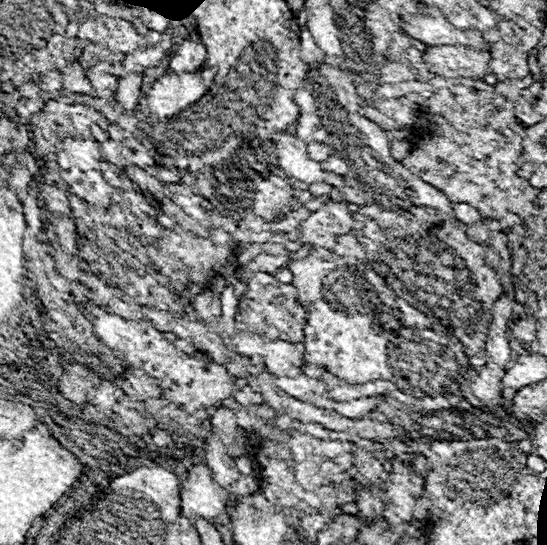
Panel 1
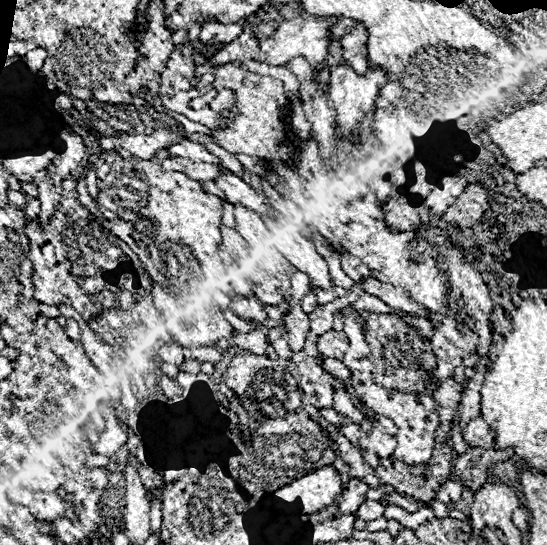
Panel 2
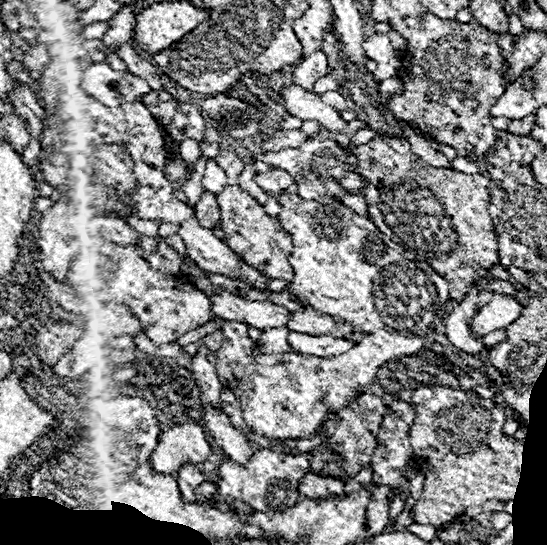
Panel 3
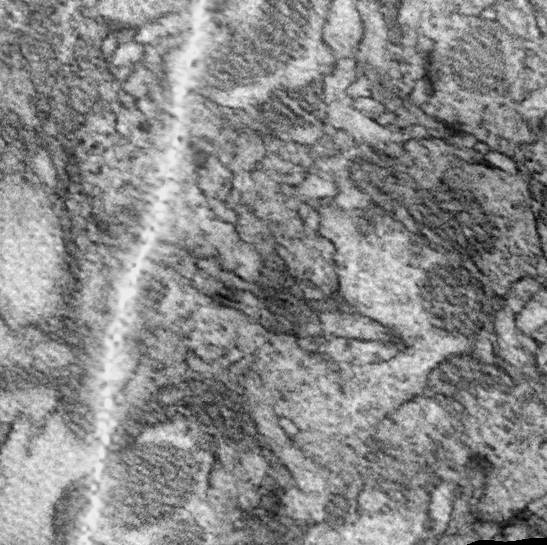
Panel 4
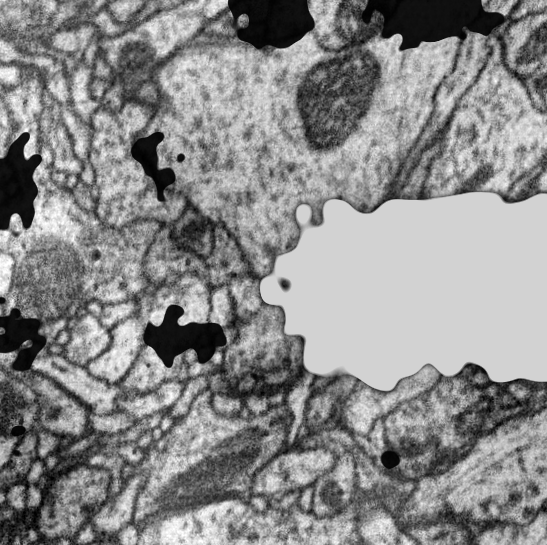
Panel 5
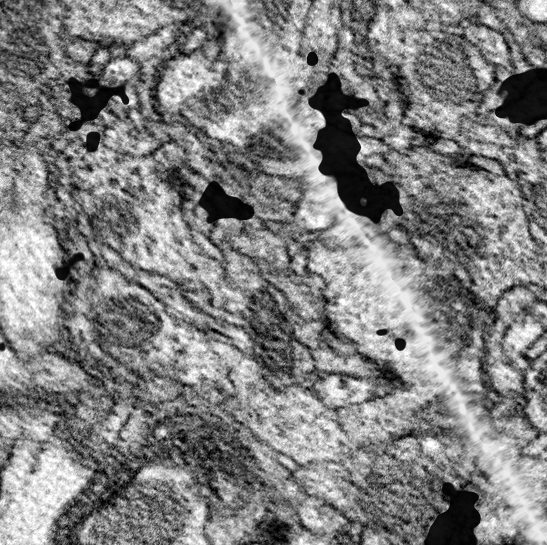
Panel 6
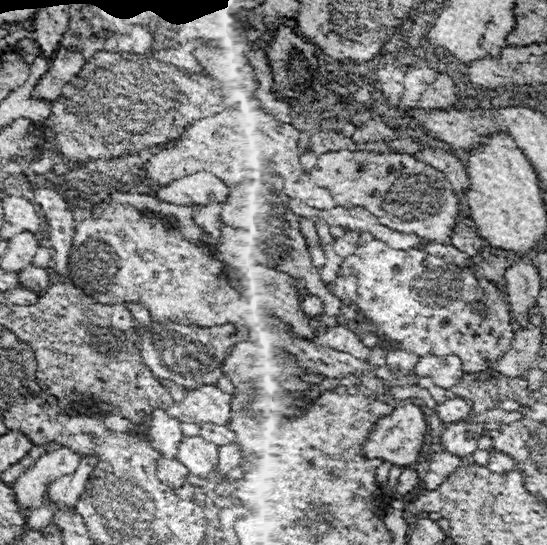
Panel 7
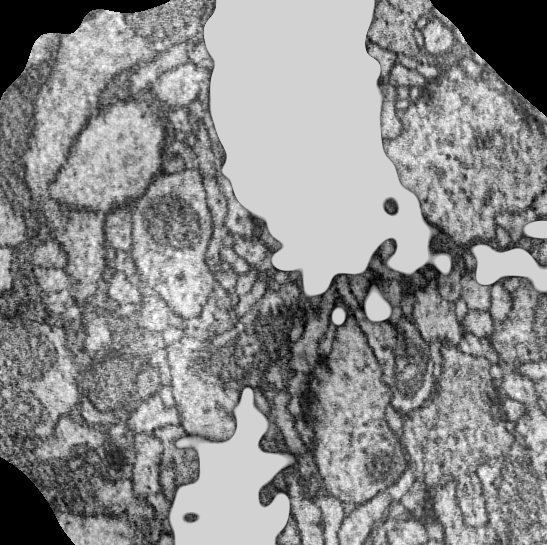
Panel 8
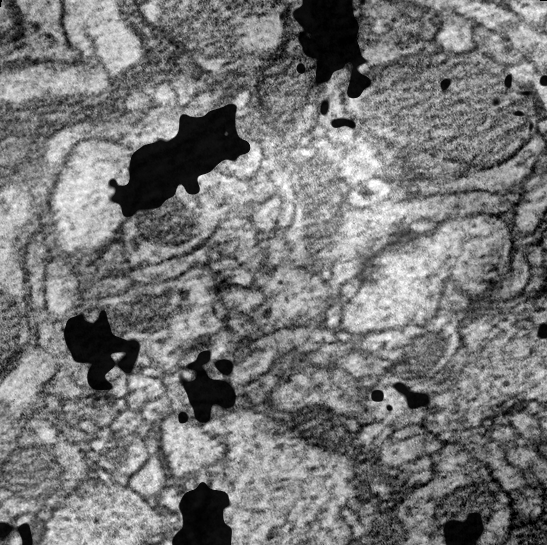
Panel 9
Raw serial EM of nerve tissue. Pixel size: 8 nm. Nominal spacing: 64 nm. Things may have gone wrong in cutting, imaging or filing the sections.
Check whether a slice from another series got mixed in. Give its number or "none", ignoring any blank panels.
5

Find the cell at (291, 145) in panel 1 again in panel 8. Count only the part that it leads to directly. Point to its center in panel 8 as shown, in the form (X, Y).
(434, 318)

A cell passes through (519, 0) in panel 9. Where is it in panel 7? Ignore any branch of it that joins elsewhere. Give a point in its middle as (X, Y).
(50, 22)

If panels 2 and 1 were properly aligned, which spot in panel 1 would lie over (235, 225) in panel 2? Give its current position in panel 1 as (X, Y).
(291, 347)

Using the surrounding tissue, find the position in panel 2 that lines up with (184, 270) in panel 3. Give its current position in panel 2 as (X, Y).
(336, 253)

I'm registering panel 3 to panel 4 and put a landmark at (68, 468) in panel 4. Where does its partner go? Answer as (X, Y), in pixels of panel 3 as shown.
(16, 437)

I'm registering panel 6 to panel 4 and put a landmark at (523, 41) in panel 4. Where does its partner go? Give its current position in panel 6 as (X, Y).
(491, 56)

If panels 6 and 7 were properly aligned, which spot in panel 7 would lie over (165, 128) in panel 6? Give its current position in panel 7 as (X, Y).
(407, 393)

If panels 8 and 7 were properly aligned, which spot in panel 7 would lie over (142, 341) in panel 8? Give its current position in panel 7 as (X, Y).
(316, 114)

